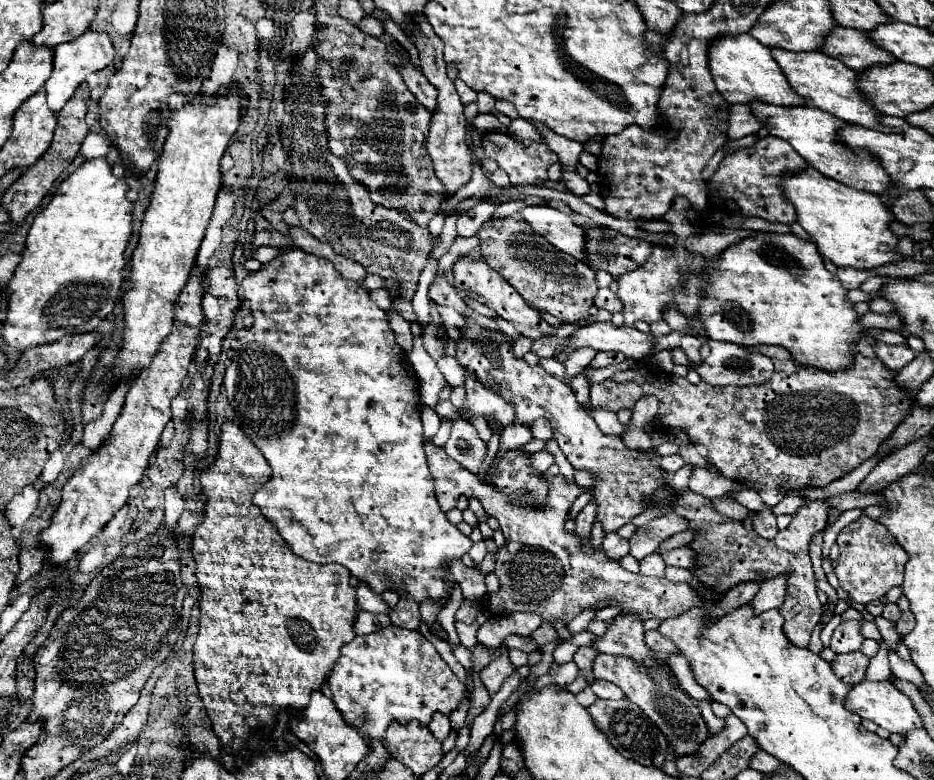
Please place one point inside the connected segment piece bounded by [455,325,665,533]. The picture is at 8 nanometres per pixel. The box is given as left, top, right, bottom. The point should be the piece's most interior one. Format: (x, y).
(625, 480)

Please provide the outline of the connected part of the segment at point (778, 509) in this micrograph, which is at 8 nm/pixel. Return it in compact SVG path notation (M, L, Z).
M787 493L785 499L781 503L777 503L775 507L771 507L773 515L781 515L781 513L795 513L797 507L803 505L803 497L797 493Z

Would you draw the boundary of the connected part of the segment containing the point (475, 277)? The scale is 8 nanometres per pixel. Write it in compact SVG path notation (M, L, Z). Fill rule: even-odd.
M461 255L461 257L455 261L453 268L454 285L459 291L463 291L463 293L467 293L467 295L475 295L477 301L485 303L485 305L491 307L495 313L499 313L503 319L507 319L509 323L513 323L519 333L523 333L523 335L527 335L527 337L531 337L531 339L539 339L541 335L551 333L549 323L545 323L545 321L537 315L537 311L535 311L533 307L529 307L529 305L525 303L525 299L523 299L521 295L517 295L517 291L515 291L495 269L487 267L487 263L485 263L483 257L481 257L481 259L471 259L471 257L467 257L467 255Z

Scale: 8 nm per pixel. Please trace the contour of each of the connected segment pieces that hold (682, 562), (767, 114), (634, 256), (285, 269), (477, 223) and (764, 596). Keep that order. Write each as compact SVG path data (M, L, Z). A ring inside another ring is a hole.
M688 546L676 548L667 551L662 555L667 566L676 566L690 569L693 567L696 560L696 553Z
M751 101L751 113L757 117L763 127L769 131L769 135L775 135L783 141L787 141L805 161L807 165L815 167L823 175L845 183L849 187L861 189L861 191L873 191L883 193L883 189L889 187L889 177L885 169L875 161L873 155L867 155L863 151L851 151L845 145L841 145L835 139L835 131L845 123L831 113L825 113L817 107L809 105L795 105L795 107L779 107L779 105L767 105L763 101Z
M589 229L587 233L587 263L591 269L603 269L613 277L619 277L639 265L643 265L651 255L651 243L641 241L619 241L619 239L597 239L593 233L599 229Z
M283 249L281 255L277 255L273 261L261 265L259 271L249 273L249 277L243 279L241 287L251 307L253 325L245 329L241 337L237 337L237 349L231 349L229 353L231 359L225 371L223 385L241 429L259 447L259 451L273 469L271 479L253 495L253 503L277 527L279 535L291 545L293 553L307 561L341 563L351 571L351 575L367 581L369 587L377 593L383 593L385 589L395 589L403 595L409 595L417 603L429 597L431 599L447 597L451 593L455 579L449 577L447 569L441 569L441 563L447 565L449 559L459 559L461 555L465 555L471 549L473 541L446 519L446 514L438 505L434 493L434 480L423 451L423 425L419 417L419 403L421 403L419 381L415 377L413 365L407 359L407 353L397 345L395 333L389 329L387 313L371 301L369 293L361 285L341 277L341 273L333 267L329 259L323 257L317 259L315 255L305 253L301 249Z
M481 203L481 205L475 205L471 211L467 211L465 215L459 217L457 221L457 235L459 237L471 237L475 235L481 225L485 221L489 221L489 217L493 215L495 211L495 205L489 205L489 203Z
M777 575L763 583L751 605L755 607L755 613L777 609L783 605L785 595L787 595L787 575Z

